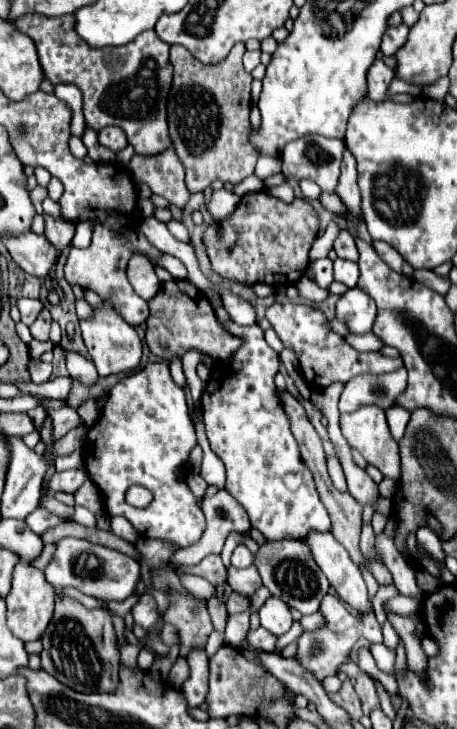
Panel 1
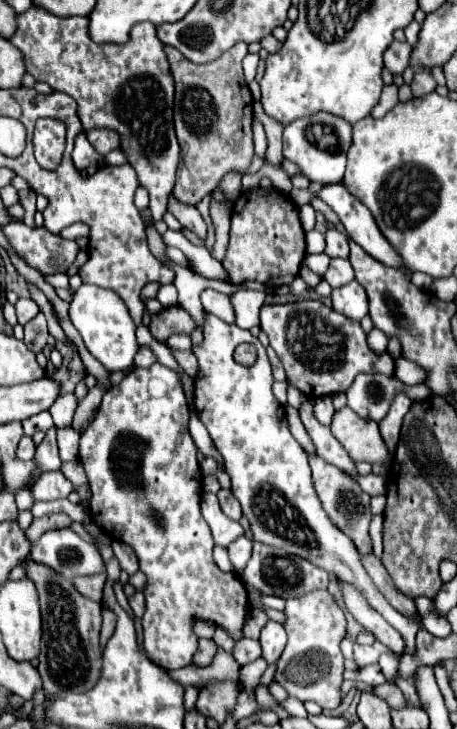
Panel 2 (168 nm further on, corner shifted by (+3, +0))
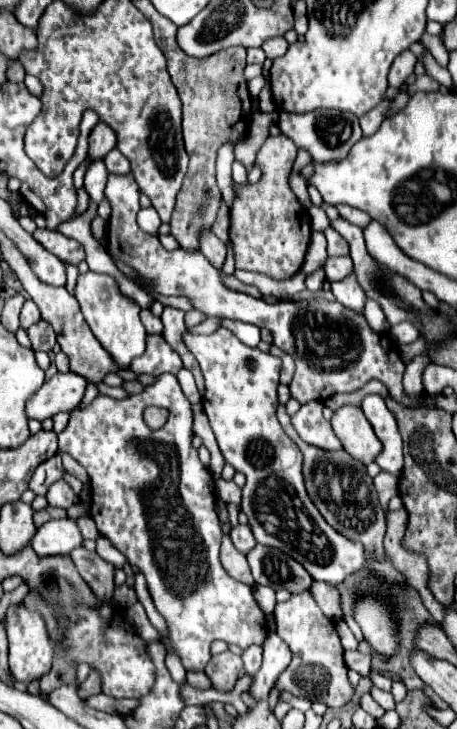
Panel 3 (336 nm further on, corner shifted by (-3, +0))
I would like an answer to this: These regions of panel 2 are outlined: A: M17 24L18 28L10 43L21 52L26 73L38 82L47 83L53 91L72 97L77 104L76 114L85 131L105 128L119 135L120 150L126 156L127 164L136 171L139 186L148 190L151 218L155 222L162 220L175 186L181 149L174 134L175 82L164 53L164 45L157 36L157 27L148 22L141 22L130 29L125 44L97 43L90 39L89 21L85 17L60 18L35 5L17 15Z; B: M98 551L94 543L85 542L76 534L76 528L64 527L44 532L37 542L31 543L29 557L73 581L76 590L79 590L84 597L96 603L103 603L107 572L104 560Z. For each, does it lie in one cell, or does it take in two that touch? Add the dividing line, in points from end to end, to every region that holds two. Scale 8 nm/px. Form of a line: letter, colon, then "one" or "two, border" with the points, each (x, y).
A: one
B: two, border (104, 571), (99, 570), (93, 574), (77, 575), (72, 580)

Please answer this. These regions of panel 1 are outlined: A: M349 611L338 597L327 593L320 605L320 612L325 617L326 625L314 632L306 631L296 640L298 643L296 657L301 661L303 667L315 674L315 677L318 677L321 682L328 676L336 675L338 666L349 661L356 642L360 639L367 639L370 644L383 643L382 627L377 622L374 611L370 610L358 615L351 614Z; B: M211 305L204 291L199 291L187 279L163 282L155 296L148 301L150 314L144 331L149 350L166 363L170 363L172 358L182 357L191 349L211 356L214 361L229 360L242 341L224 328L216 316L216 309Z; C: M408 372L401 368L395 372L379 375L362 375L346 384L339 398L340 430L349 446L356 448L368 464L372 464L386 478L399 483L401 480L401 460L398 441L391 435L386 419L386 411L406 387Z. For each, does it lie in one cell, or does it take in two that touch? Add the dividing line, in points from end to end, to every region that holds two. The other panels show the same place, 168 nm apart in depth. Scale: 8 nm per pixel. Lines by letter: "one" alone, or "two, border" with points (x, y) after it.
A: one
B: one
C: two, border (386, 410), (373, 402), (366, 402), (353, 411), (340, 413)

